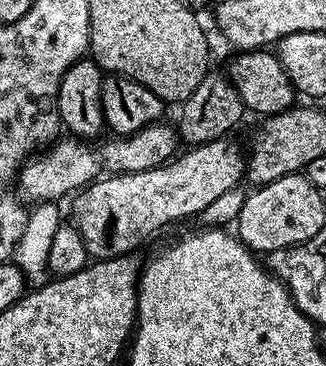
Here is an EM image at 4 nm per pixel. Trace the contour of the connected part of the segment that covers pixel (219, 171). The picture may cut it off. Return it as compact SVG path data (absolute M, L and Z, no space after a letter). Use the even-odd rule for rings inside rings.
M232 137L197 143L187 150L185 155L177 154L154 169L101 177L73 198L77 199L72 203L71 218L93 260L131 256L140 239L154 234L167 223L176 223L191 215L199 217L206 205L214 205L216 198L237 187L245 178L246 155L243 150L240 152Z

